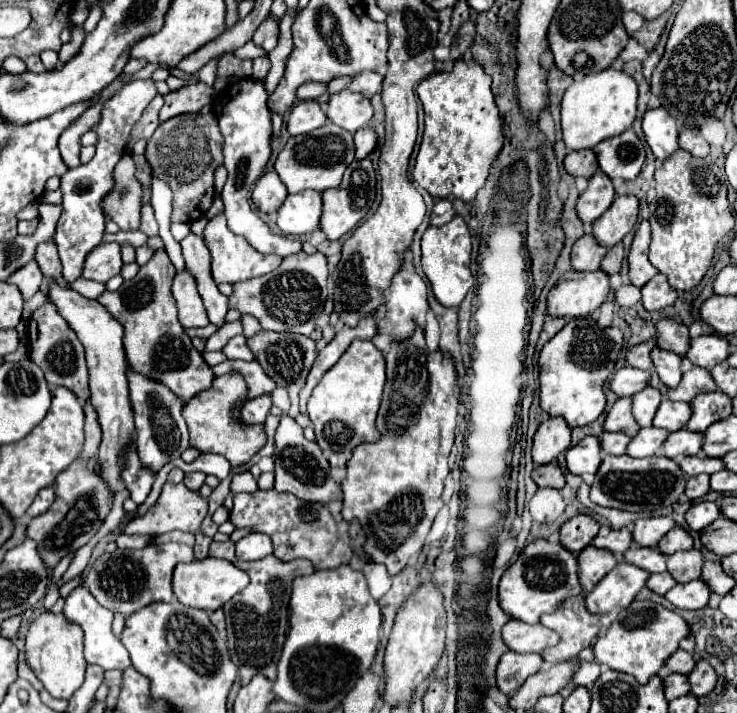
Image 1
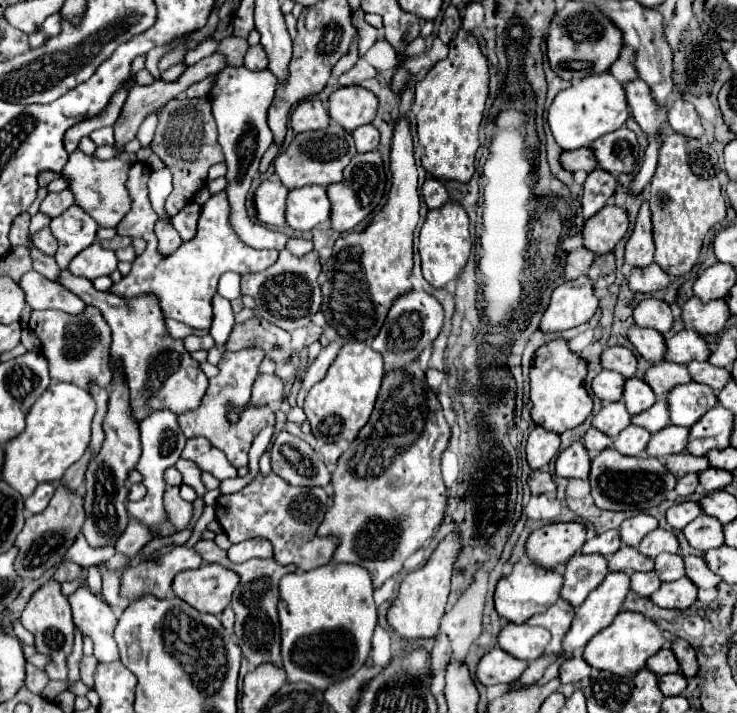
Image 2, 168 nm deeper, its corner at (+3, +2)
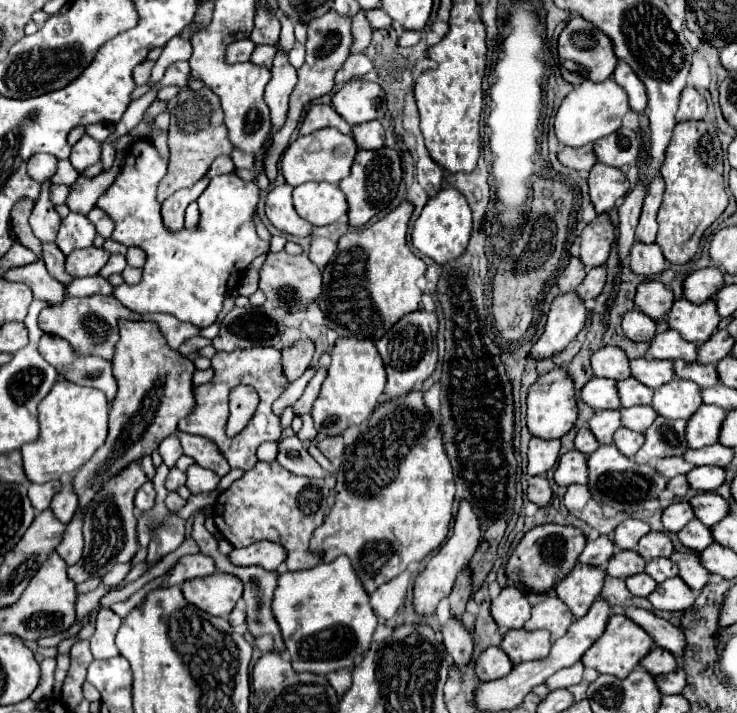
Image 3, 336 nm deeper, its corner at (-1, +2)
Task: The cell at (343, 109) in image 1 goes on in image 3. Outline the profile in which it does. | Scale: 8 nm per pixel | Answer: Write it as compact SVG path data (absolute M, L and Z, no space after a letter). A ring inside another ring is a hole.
M350 80L332 96L332 106L350 126L378 120L384 116L384 106L378 104L382 92L374 82Z

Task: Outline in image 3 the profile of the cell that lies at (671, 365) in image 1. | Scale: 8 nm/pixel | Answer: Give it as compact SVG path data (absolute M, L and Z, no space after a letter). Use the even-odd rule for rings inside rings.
M634 308L622 316L622 330L634 342L650 342L654 338L656 324L650 316Z

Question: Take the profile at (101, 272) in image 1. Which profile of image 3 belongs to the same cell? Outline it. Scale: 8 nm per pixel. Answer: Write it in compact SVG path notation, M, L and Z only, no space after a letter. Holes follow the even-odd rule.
M84 248L84 250L76 250L76 252L70 252L66 256L66 262L64 262L64 268L70 276L96 276L100 272L100 268L108 262L108 252L104 252L104 248Z

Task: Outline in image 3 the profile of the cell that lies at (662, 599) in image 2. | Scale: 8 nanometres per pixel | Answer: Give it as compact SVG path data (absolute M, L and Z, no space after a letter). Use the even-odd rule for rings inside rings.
M676 576L658 584L656 590L648 596L648 600L658 610L686 610L694 604L696 598L692 590L684 584L684 580Z

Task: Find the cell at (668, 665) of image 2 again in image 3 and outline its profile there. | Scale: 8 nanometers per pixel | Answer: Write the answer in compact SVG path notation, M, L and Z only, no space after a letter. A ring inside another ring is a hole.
M652 648L642 660L640 660L640 666L650 672L652 676L660 676L660 674L666 674L666 672L672 672L676 668L676 658L672 652L664 650L664 648Z

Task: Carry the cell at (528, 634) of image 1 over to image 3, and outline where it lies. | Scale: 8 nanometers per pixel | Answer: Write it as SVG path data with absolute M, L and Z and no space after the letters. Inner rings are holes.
M508 630L500 648L508 654L512 664L522 664L530 660L542 660L550 654L552 642L550 634L544 630L528 632L528 630Z

